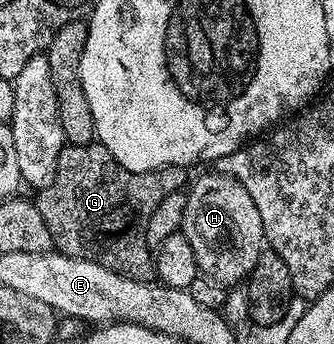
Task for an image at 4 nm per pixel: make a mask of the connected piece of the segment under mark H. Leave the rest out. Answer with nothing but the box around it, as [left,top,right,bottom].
[182,171,266,287]

